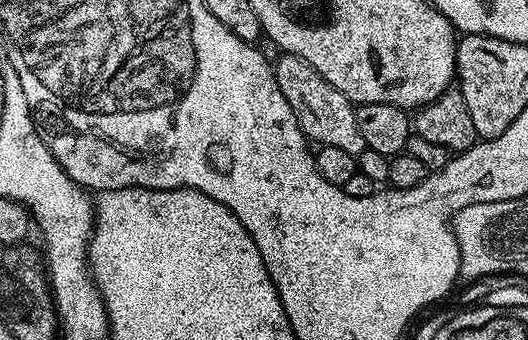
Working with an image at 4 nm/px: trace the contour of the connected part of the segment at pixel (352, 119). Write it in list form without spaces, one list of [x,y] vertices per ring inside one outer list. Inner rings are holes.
[[[284,53],[279,57],[281,59],[274,63],[278,89],[282,89],[282,97],[290,101],[290,109],[294,109],[304,138],[316,145],[343,149],[345,153],[357,157],[361,155],[366,148],[362,133],[358,133],[356,107],[353,103],[345,95],[338,93],[338,89],[334,89],[334,85],[330,85],[326,77],[322,77],[298,56]]]

